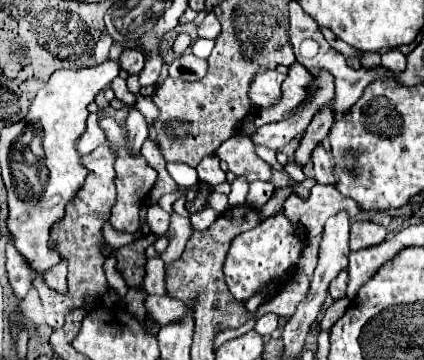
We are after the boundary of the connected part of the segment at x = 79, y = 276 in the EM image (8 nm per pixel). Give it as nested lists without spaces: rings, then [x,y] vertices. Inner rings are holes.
[[[102,144],[96,150],[92,150],[90,154],[82,156],[80,164],[88,170],[88,176],[86,176],[84,184],[80,186],[78,194],[66,204],[64,218],[52,226],[52,236],[50,236],[50,248],[56,250],[60,254],[60,258],[68,260],[68,290],[64,294],[56,292],[44,282],[42,274],[34,276],[34,288],[38,290],[38,294],[42,298],[46,324],[52,326],[54,330],[64,326],[64,318],[72,310],[84,308],[86,298],[100,298],[110,288],[106,274],[104,274],[106,256],[102,254],[102,250],[106,246],[106,240],[102,236],[102,226],[110,218],[110,208],[116,200],[114,168],[112,168],[114,152],[106,144]]]

